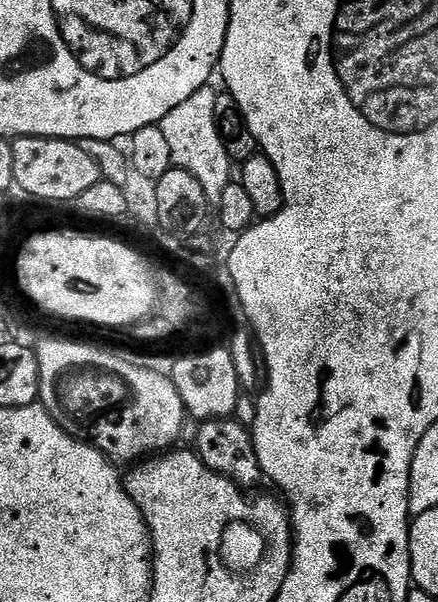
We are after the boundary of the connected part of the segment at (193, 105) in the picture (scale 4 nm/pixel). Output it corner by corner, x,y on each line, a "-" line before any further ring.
208,87
189,95
181,107
173,107
169,115
161,122
166,142
170,146
172,166
189,171
197,183
201,183
201,191
205,191
208,206
217,207
221,203
221,194
225,187
233,183
233,162
229,151
225,151
225,143
219,134
215,118
216,90

